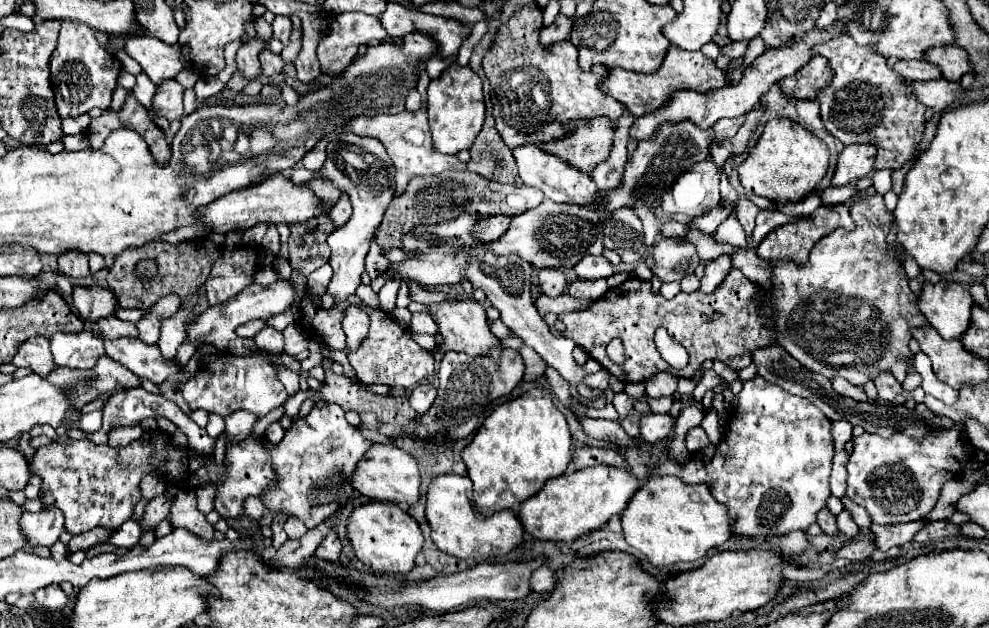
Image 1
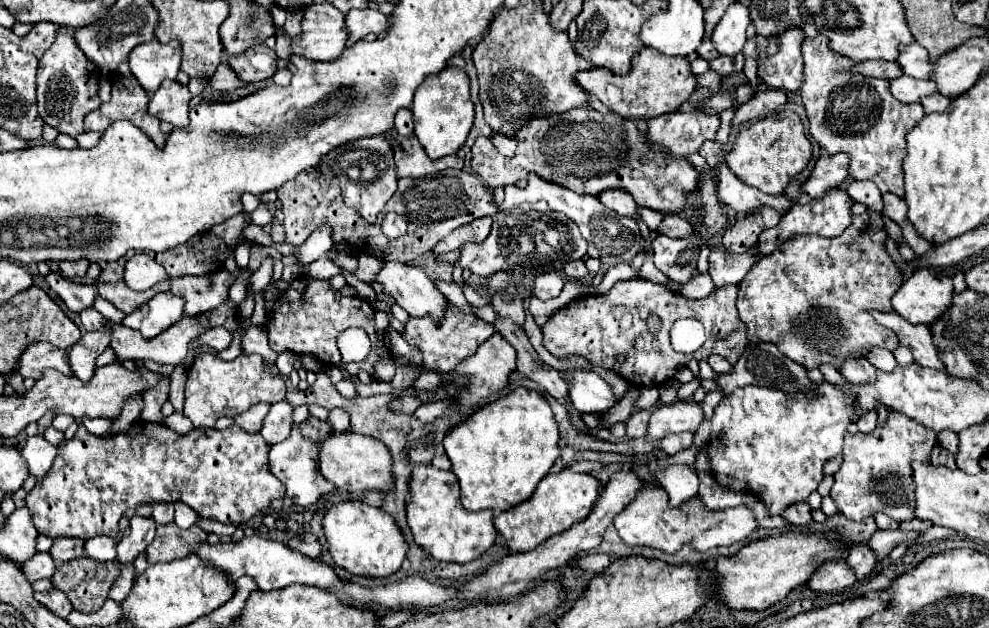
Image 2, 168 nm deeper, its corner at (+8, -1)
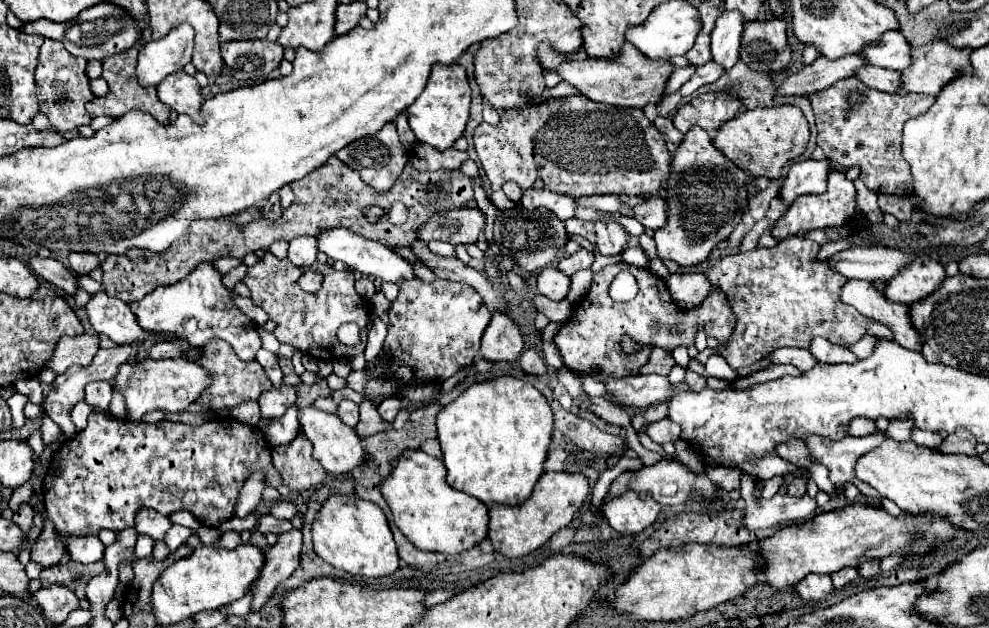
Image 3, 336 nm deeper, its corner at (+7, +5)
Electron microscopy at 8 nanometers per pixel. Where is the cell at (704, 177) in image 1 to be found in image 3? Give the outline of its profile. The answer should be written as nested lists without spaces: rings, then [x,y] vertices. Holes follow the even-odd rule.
[[[562,97],[550,99],[542,105],[532,105],[516,111],[502,111],[500,127],[482,123],[474,131],[474,145],[482,169],[490,181],[492,191],[498,191],[506,181],[518,183],[522,189],[532,187],[538,179],[554,193],[564,193],[572,197],[586,195],[658,195],[664,181],[668,179],[672,153],[666,147],[666,137],[644,117],[642,109],[600,105],[586,97]]]

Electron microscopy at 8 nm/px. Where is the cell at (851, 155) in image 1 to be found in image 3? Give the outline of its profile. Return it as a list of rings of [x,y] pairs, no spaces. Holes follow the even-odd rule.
[[[806,159],[806,161],[794,163],[780,189],[780,197],[786,201],[786,205],[790,205],[800,195],[824,193],[830,167],[832,167],[830,159],[822,159],[822,161]]]

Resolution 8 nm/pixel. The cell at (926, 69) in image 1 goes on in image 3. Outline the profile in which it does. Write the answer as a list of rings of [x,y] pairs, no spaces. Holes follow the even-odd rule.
[[[820,55],[812,65],[806,65],[802,71],[782,79],[778,95],[810,95],[812,91],[820,91],[840,79],[852,77],[860,67],[866,65],[868,63],[862,55],[850,55],[836,61],[824,59]]]

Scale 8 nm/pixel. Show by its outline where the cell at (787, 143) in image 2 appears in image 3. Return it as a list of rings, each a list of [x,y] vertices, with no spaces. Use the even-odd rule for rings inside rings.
[[[778,105],[736,115],[718,129],[714,145],[718,151],[728,155],[728,159],[732,159],[732,163],[736,163],[746,175],[778,179],[782,175],[782,167],[806,151],[808,139],[810,129],[802,111],[792,105]]]

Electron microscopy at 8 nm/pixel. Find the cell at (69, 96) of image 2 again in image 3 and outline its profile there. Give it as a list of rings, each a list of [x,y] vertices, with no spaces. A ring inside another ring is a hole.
[[[44,39],[44,45],[40,47],[36,67],[36,95],[40,103],[40,113],[50,119],[56,131],[70,131],[80,125],[90,125],[92,119],[84,105],[94,99],[94,93],[86,75],[86,59],[70,55],[56,39]]]

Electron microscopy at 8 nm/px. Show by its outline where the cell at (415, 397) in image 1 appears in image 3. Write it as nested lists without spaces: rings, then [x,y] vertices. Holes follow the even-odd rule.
[[[396,395],[386,397],[386,399],[378,405],[378,413],[382,415],[384,421],[392,421],[398,411],[400,411],[400,397],[396,397]]]

